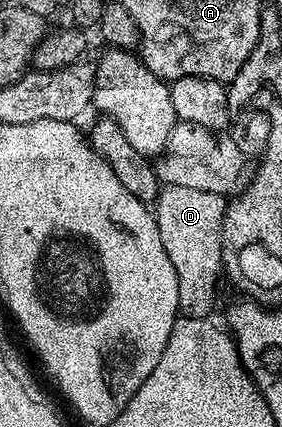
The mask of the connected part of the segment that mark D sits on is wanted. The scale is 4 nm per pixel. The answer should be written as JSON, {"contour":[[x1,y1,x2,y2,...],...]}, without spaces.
{"contour":[[164,185,155,203,155,220,158,222,158,233,161,234,162,245,173,268,177,272,179,313,189,318,209,318,215,306,217,282,223,274,223,247,220,235,223,232,224,214,227,212,226,197,211,194,208,191,197,191,187,186]]}

